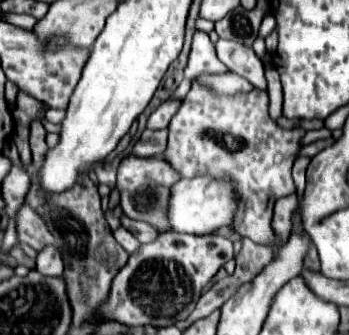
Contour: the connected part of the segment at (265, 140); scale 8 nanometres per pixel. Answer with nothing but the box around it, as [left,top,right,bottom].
[164,85,304,259]

